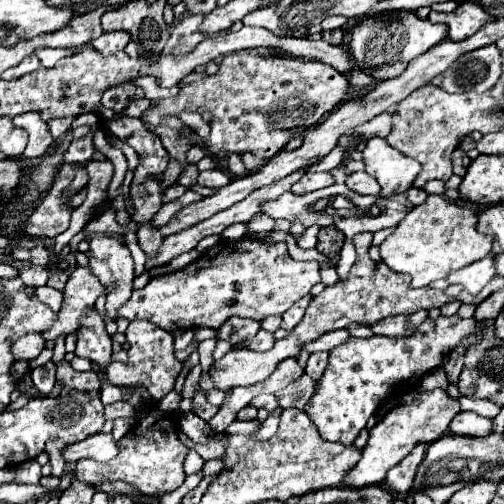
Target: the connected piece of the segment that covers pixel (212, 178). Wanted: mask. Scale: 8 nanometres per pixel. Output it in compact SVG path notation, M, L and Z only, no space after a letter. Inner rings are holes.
M214 168L214 170L204 170L200 172L198 176L198 184L200 186L208 186L212 190L218 190L218 188L224 188L226 184L230 184L230 176L226 172L222 172L220 168Z

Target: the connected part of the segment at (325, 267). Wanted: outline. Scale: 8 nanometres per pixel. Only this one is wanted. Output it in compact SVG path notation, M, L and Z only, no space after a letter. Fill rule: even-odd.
M320 263L320 274L322 278L321 281L325 286L333 286L339 279L336 269L332 267L333 266L329 264Z

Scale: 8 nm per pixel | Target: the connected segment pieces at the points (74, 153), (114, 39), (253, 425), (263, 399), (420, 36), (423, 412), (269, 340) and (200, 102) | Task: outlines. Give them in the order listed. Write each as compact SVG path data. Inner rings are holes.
M88 132L84 138L72 140L72 144L66 150L66 162L78 162L84 166L88 160L92 160L92 154L96 152L92 138L94 138L94 134Z
M120 30L120 32L104 32L100 38L92 40L92 46L102 54L116 54L118 50L124 50L128 42L130 34L126 34L126 30Z
M236 420L234 424L230 424L228 426L228 432L230 434L234 434L234 432L240 432L240 434L254 434L254 432L258 432L260 430L260 426L262 426L262 420L252 420L252 422L240 422L240 420Z
M262 394L262 396L258 396L258 398L254 398L254 400L250 402L250 406L256 406L257 409L264 408L269 413L272 413L279 407L274 394Z
M406 10L384 12L356 22L356 26L352 28L350 50L356 64L364 72L368 72L376 82L384 82L400 76L410 64L410 60L428 52L434 44L438 44L446 36L448 36L446 26L432 24L430 20L420 20L414 12L406 12Z
M432 390L432 392L422 392L418 396L418 400L410 402L410 404L402 404L398 408L394 408L390 414L386 414L386 418L382 418L372 430L370 430L370 438L366 442L366 446L362 448L362 458L356 462L356 466L352 466L340 486L342 488L350 488L350 490L360 490L366 486L378 486L384 482L386 472L390 468L394 468L396 464L400 464L416 444L420 442L434 442L440 436L446 434L450 420L460 412L458 400L450 398L448 392L444 390Z
M260 330L260 334L254 336L254 340L246 340L242 342L242 348L252 348L252 350L268 350L274 346L274 334L272 332L266 332L266 330Z
M246 50L232 52L224 56L218 72L214 76L206 76L198 82L186 84L180 88L180 92L172 98L156 100L144 114L142 120L152 126L166 124L168 116L178 116L182 112L200 112L206 110L210 118L210 134L200 144L208 154L220 152L218 148L232 148L234 154L252 152L256 158L272 158L278 154L286 142L290 142L298 132L302 134L310 126L316 126L324 114L334 110L348 92L348 78L334 70L328 64L322 64L318 60L306 60L290 56L256 56Z

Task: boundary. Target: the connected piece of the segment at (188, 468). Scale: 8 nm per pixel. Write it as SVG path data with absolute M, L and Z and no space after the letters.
M188 452L186 460L184 460L184 472L186 474L198 474L202 470L202 464L204 464L204 460L198 452Z

